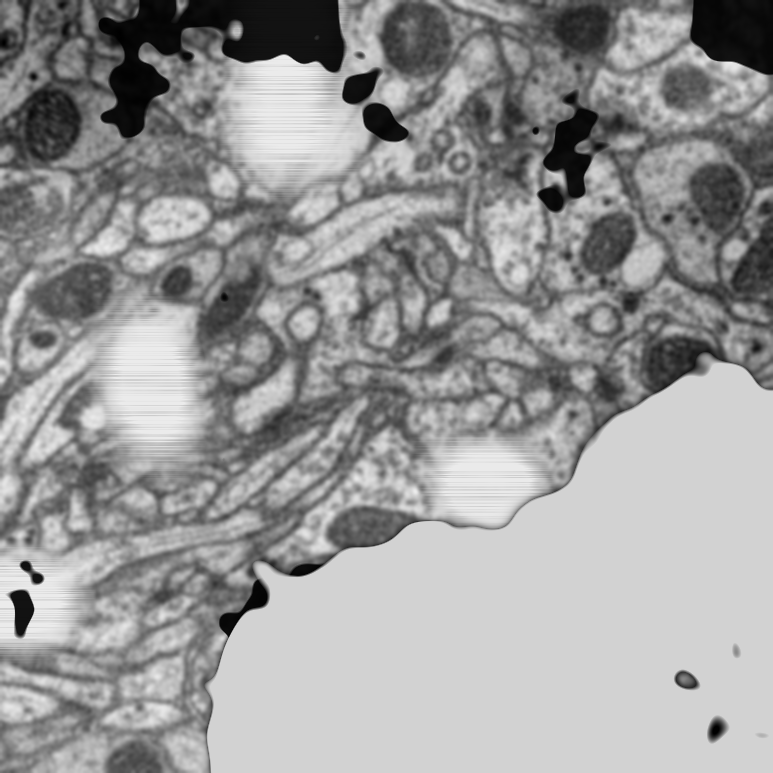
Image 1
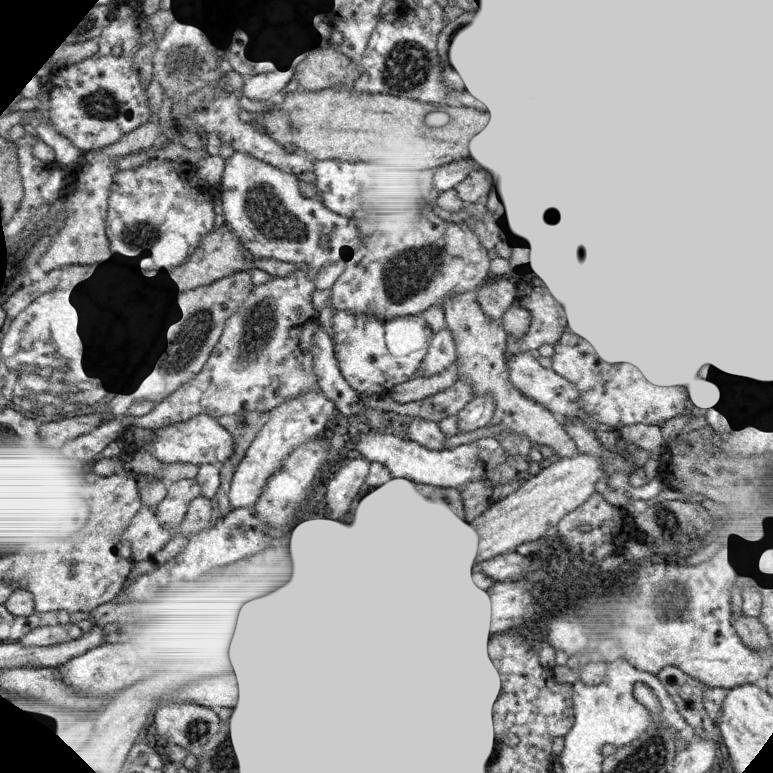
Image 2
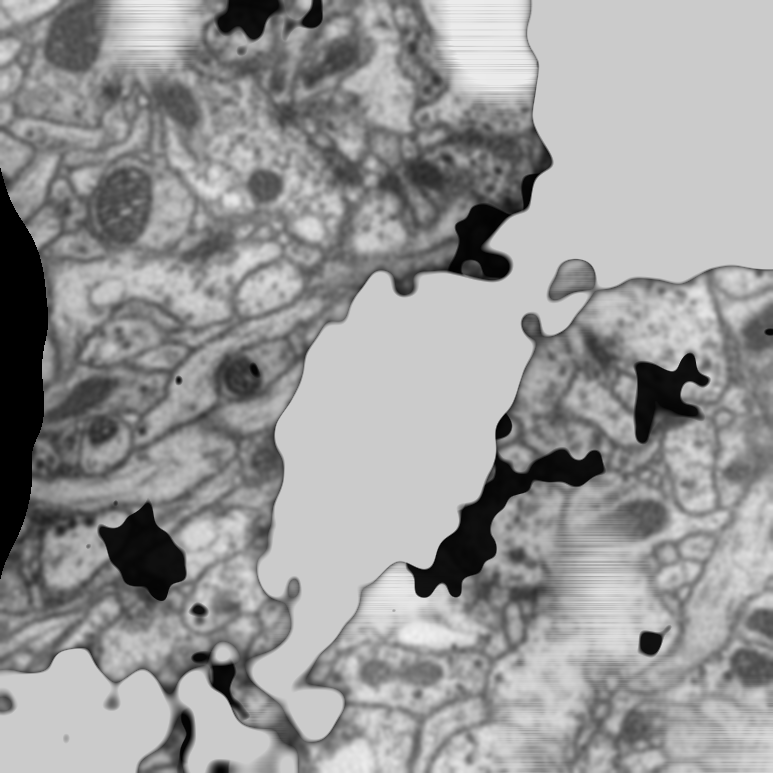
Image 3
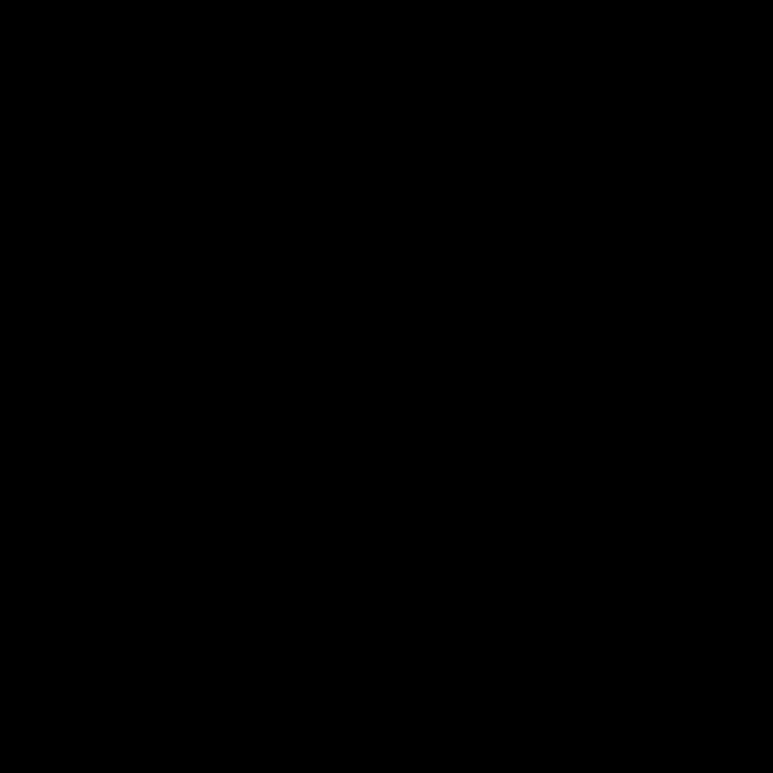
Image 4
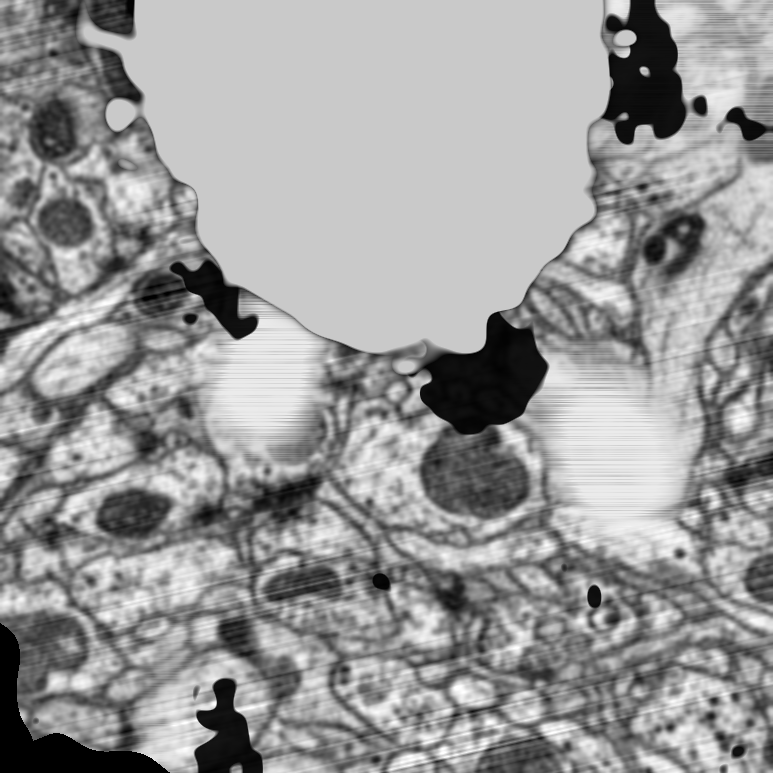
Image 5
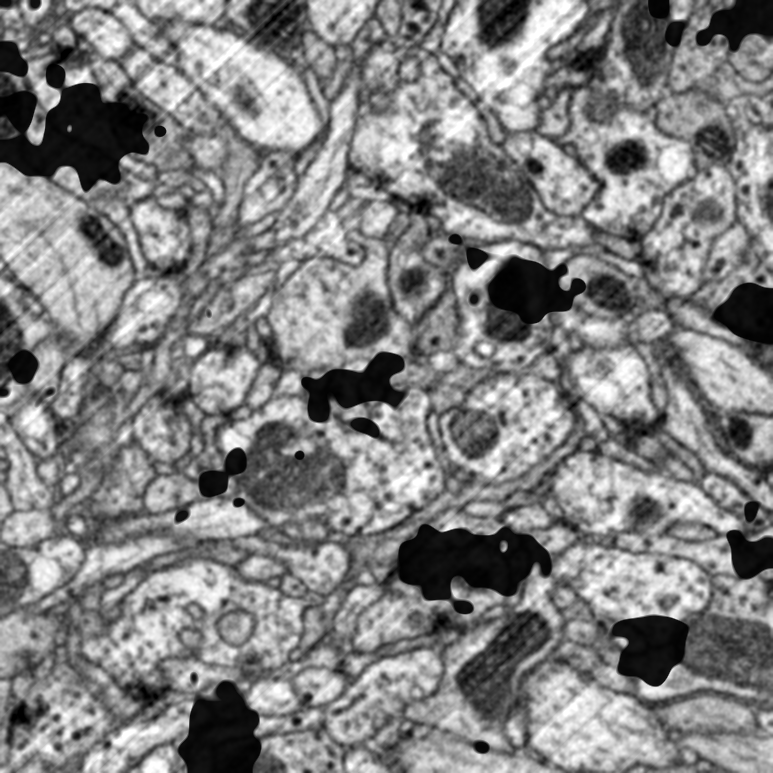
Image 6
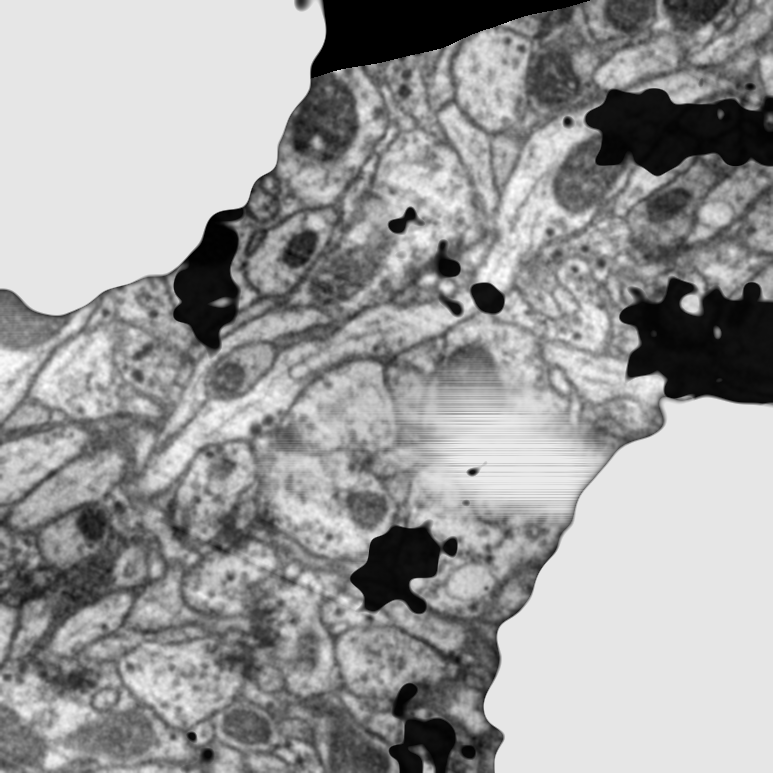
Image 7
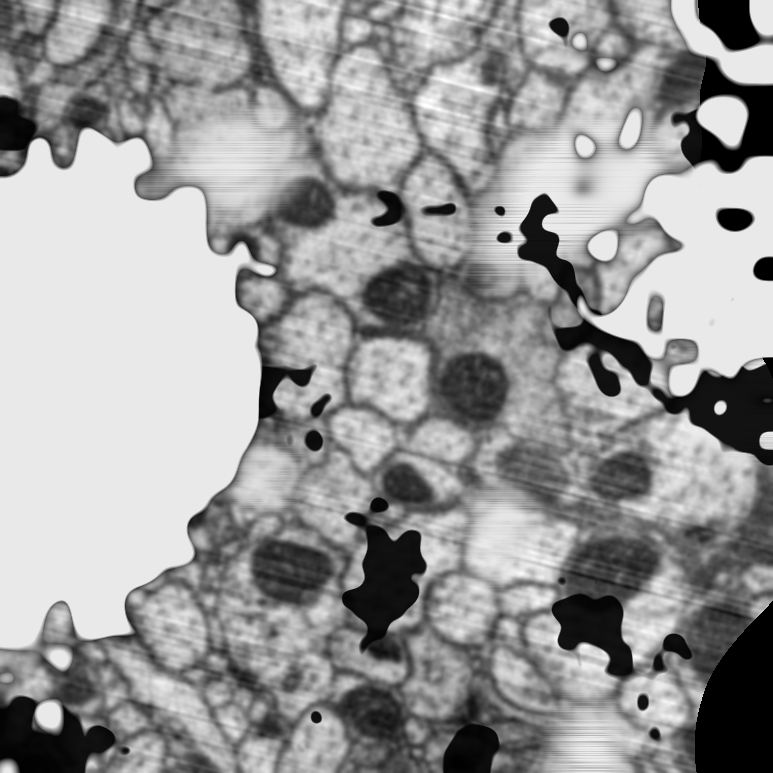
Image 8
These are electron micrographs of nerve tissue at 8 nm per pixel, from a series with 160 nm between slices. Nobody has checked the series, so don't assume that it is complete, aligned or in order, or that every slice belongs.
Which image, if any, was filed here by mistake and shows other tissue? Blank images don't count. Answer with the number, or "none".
8

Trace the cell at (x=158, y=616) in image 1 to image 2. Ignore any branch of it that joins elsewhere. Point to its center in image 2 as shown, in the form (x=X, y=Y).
(x=262, y=357)

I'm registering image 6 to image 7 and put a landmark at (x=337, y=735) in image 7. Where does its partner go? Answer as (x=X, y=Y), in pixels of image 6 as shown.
(x=504, y=652)

